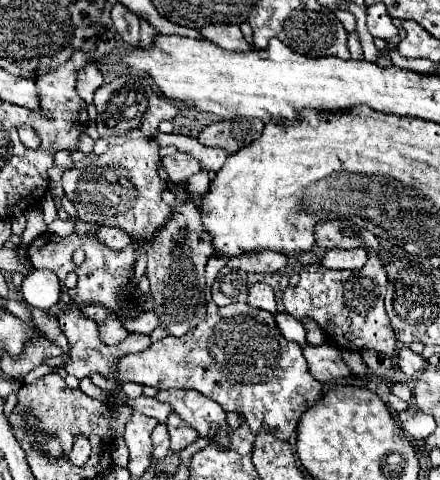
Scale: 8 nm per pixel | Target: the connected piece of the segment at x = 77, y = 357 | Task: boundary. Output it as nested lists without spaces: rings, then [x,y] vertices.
[[[72,303],[68,309],[62,309],[58,313],[58,321],[60,321],[60,329],[68,337],[68,345],[70,345],[70,353],[68,353],[68,361],[66,361],[64,369],[66,369],[68,375],[74,375],[78,379],[88,377],[90,373],[100,373],[100,375],[112,379],[114,373],[116,373],[114,363],[118,361],[118,357],[122,357],[126,353],[144,351],[144,349],[148,349],[152,345],[148,335],[138,335],[138,333],[130,333],[130,337],[124,339],[120,345],[114,345],[114,347],[104,345],[100,341],[100,337],[98,337],[98,325],[92,319],[84,317],[84,313],[80,313],[80,305],[76,305],[76,303]]]

